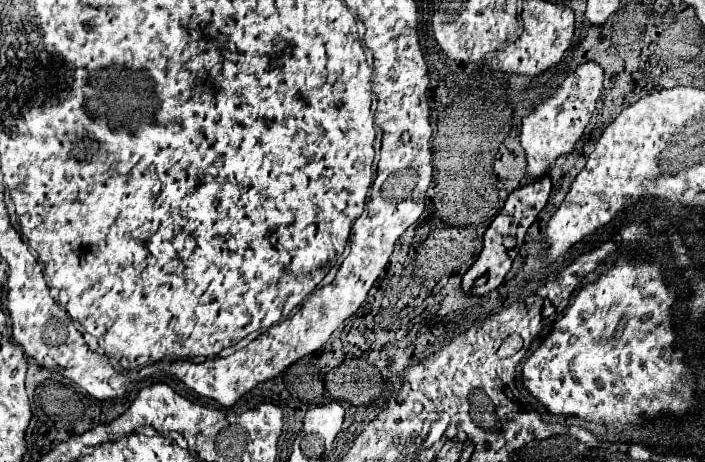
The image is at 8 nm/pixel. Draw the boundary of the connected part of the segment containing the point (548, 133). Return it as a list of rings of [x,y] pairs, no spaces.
[[[586,62],[586,64],[578,66],[576,72],[572,76],[568,76],[564,80],[564,84],[544,104],[536,106],[534,112],[522,120],[520,142],[522,142],[522,148],[526,150],[526,160],[528,160],[526,176],[532,182],[540,180],[540,176],[548,174],[560,156],[574,152],[578,140],[584,138],[584,130],[586,130],[586,126],[596,110],[596,102],[600,98],[602,78],[604,78],[604,72],[598,64]]]

